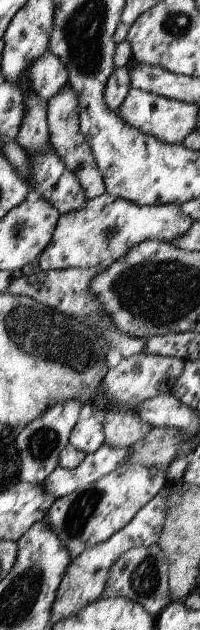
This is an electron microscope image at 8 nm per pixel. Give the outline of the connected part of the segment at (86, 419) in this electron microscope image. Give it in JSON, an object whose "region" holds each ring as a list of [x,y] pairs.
{"region":[[[85,406],[81,411],[80,419],[73,427],[72,437],[69,438],[69,445],[74,446],[78,451],[85,454],[94,453],[104,444],[103,427],[98,415],[92,413],[90,406]]]}

